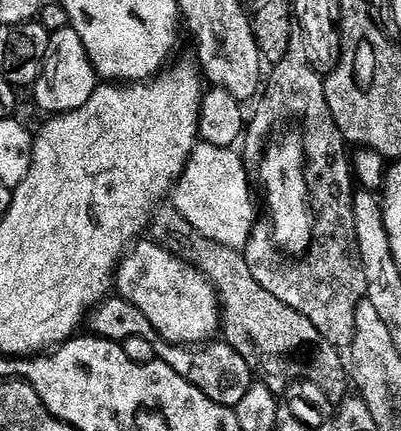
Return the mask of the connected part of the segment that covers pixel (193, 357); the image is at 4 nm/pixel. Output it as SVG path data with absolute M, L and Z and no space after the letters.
M117 295L107 296L104 304L94 306L89 314L88 325L94 328L91 329L93 336L107 336L106 321L114 321L115 331L122 333L123 338L139 337L146 340L147 343L152 343L155 358L168 363L168 367L172 367L172 371L176 371L176 375L188 379L188 383L192 383L201 393L208 395L208 399L212 399L212 403L236 406L240 403L240 399L244 399L244 395L248 395L251 385L255 384L255 374L248 367L248 363L244 363L244 355L237 353L233 347L226 344L225 340L214 339L197 347L174 345L156 332L152 323L148 323L146 316L136 306L128 304Z

